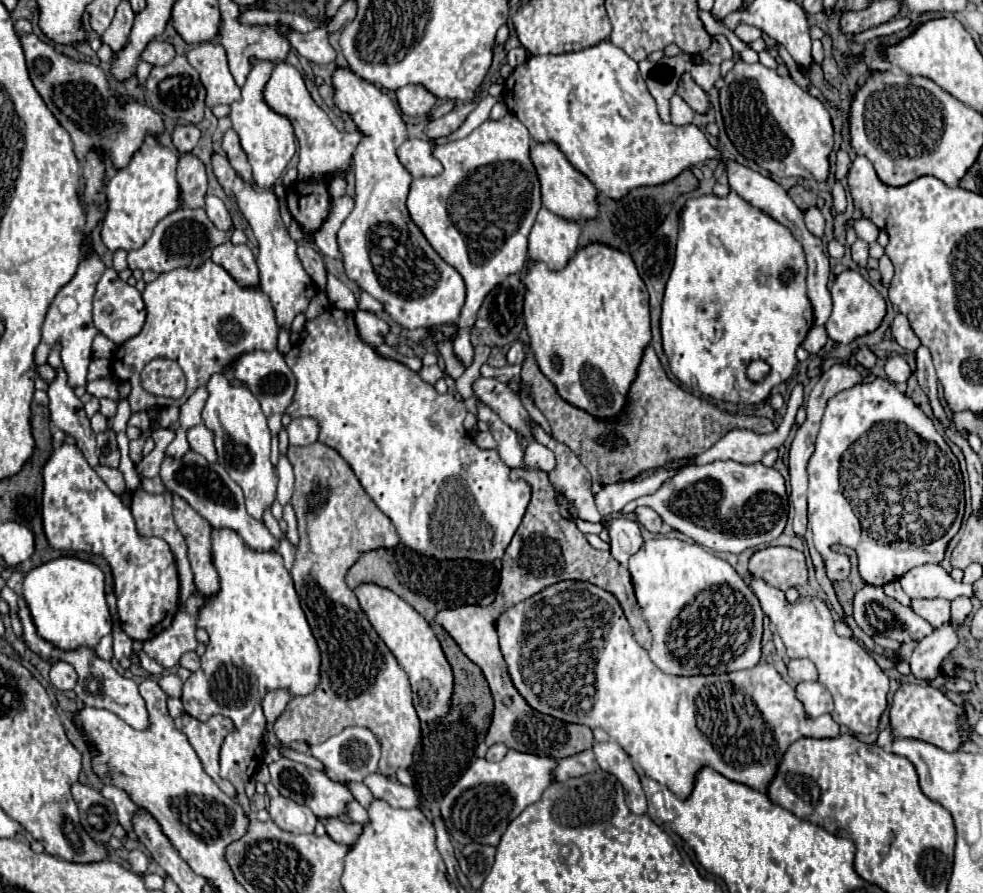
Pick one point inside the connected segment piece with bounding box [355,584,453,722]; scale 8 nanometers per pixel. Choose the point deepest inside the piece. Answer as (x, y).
(407, 634)

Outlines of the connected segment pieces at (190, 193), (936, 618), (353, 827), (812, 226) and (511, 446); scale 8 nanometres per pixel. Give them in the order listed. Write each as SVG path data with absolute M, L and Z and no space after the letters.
M191 152L179 158L177 180L181 186L181 198L185 208L203 208L205 192L207 192L207 174L205 164L193 156Z
M943 598L913 600L911 608L913 608L915 614L925 618L929 624L933 624L933 628L939 628L939 626L947 624L949 618L951 618L951 602L943 600Z
M329 818L323 822L325 828L327 828L327 834L339 842L339 844L353 844L357 838L359 838L359 832L363 832L363 828L357 824L357 822L351 822L351 824L345 824L337 818Z
M811 206L807 212L805 212L805 224L807 224L807 230L813 234L813 236L819 236L823 238L823 228L825 228L825 220L821 216L821 212Z
M479 402L479 420L489 422L489 430L497 442L497 452L501 456L501 460L511 466L511 468L525 468L523 464L523 450L517 438L517 432L511 430L491 408L487 408L485 404Z

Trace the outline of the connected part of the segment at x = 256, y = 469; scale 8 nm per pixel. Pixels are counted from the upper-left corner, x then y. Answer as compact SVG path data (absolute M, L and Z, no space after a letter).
M213 374L209 384L209 400L203 408L203 424L215 432L215 448L219 464L241 486L245 494L247 514L263 522L263 512L277 498L277 470L271 464L271 430L263 416L259 400L247 388L235 388L225 374Z

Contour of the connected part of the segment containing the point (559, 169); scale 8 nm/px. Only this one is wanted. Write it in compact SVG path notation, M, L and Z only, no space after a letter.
M545 142L545 144L535 144L531 146L531 160L533 160L533 166L539 174L539 182L541 182L541 196L543 196L543 206L565 218L565 220L571 220L571 222L587 222L591 218L597 216L597 190L595 186L579 172L575 170L567 158L563 156L563 152L553 144L553 142Z

